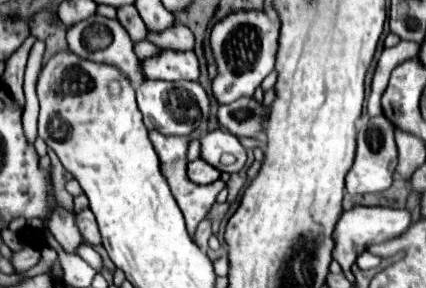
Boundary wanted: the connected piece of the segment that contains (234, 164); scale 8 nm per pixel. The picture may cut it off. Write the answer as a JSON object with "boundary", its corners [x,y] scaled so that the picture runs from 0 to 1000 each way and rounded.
{"boundary":[[[502,448],[469,476],[469,552],[521,601],[554,601],[577,566],[577,517],[545,462]]]}

